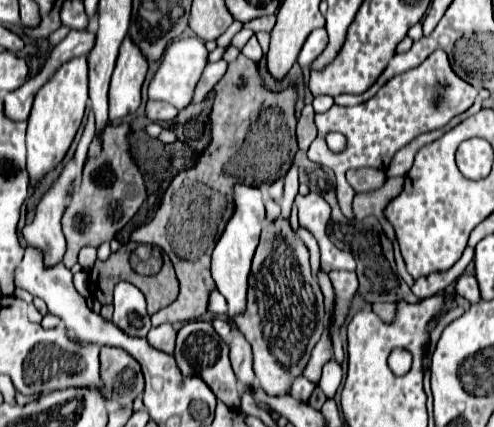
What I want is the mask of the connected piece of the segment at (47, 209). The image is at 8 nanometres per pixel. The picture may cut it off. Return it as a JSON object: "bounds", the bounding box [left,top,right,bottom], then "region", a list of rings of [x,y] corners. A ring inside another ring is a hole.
{"bounds":[23,161,73,267],"region":[[[73,161],[63,169],[57,183],[47,191],[43,201],[37,207],[37,215],[31,223],[25,225],[23,235],[31,247],[37,247],[43,253],[47,267],[61,263],[65,253],[65,237],[61,233],[61,215],[63,205],[69,195],[69,185],[73,181]]]}

